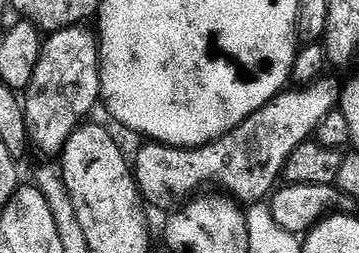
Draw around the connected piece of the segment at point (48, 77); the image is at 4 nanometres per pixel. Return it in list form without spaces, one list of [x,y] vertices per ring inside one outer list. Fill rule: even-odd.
[[[89,26],[48,33],[41,45],[35,74],[31,74],[29,87],[23,92],[28,139],[49,156],[60,153],[69,135],[101,100],[101,49],[94,29],[85,27]]]

